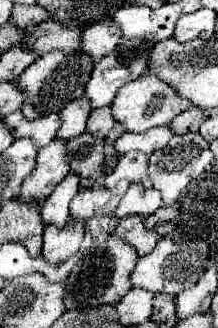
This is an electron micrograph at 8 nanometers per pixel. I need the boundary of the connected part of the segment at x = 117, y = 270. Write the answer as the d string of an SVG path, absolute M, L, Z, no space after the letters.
M113 216L93 218L89 222L89 230L93 234L93 246L89 248L89 252L83 254L83 258L77 262L77 266L71 270L65 282L65 308L67 310L117 304L129 292L131 288L129 274L133 272L137 264L137 254L135 254L135 248L131 248L125 240L111 234L115 226L117 226L117 220Z

